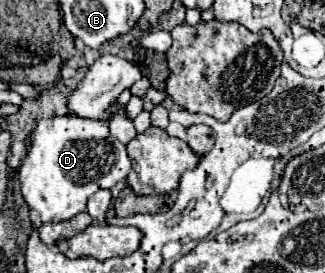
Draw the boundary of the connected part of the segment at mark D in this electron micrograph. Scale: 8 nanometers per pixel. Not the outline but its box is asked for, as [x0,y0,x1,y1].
[17,115,131,223]

